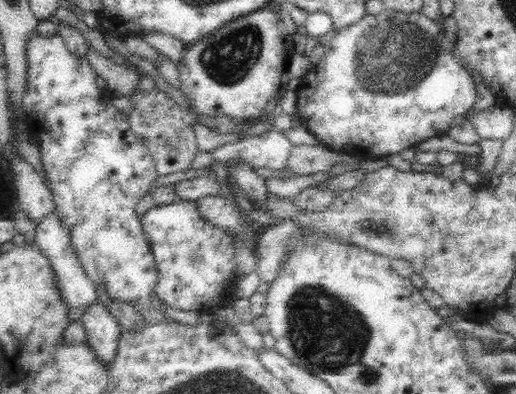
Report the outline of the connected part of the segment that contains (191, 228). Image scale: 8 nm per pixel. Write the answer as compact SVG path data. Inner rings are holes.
M189 200L152 205L140 216L140 222L157 264L154 291L163 305L184 311L198 310L201 306L217 309L225 305L235 283L236 252L230 235L201 217L194 202Z

